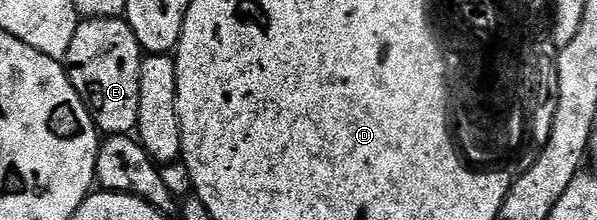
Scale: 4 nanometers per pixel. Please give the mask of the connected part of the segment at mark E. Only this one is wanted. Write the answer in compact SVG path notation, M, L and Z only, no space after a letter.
M124 18L83 19L64 57L76 94L82 96L99 133L125 136L138 127L140 114L140 70L144 53L132 26Z

